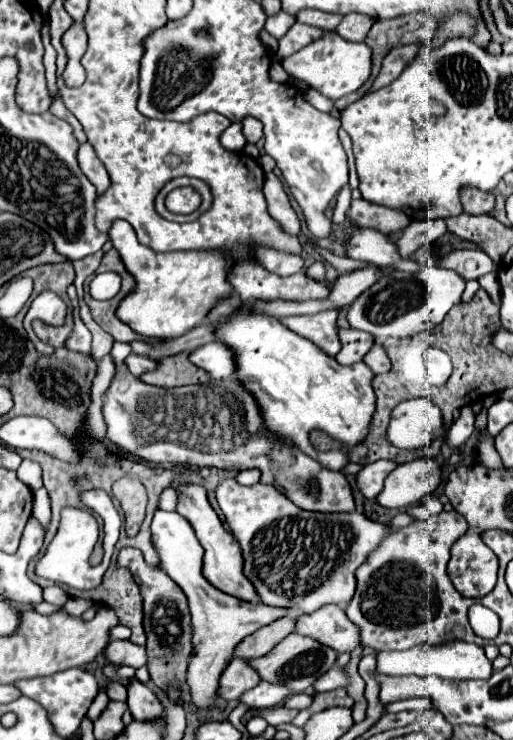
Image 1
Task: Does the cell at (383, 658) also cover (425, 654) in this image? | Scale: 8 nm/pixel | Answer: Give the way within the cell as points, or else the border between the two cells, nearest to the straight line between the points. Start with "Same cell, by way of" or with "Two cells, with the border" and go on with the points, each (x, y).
Same cell, by way of (404, 662)

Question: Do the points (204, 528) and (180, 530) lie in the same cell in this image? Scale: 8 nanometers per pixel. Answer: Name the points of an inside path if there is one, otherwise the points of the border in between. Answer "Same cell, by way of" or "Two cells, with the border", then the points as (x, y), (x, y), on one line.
Two cells, with the border (176, 510), (190, 523), (199, 544), (203, 547), (204, 577), (214, 587), (220, 589), (220, 591), (241, 599)

